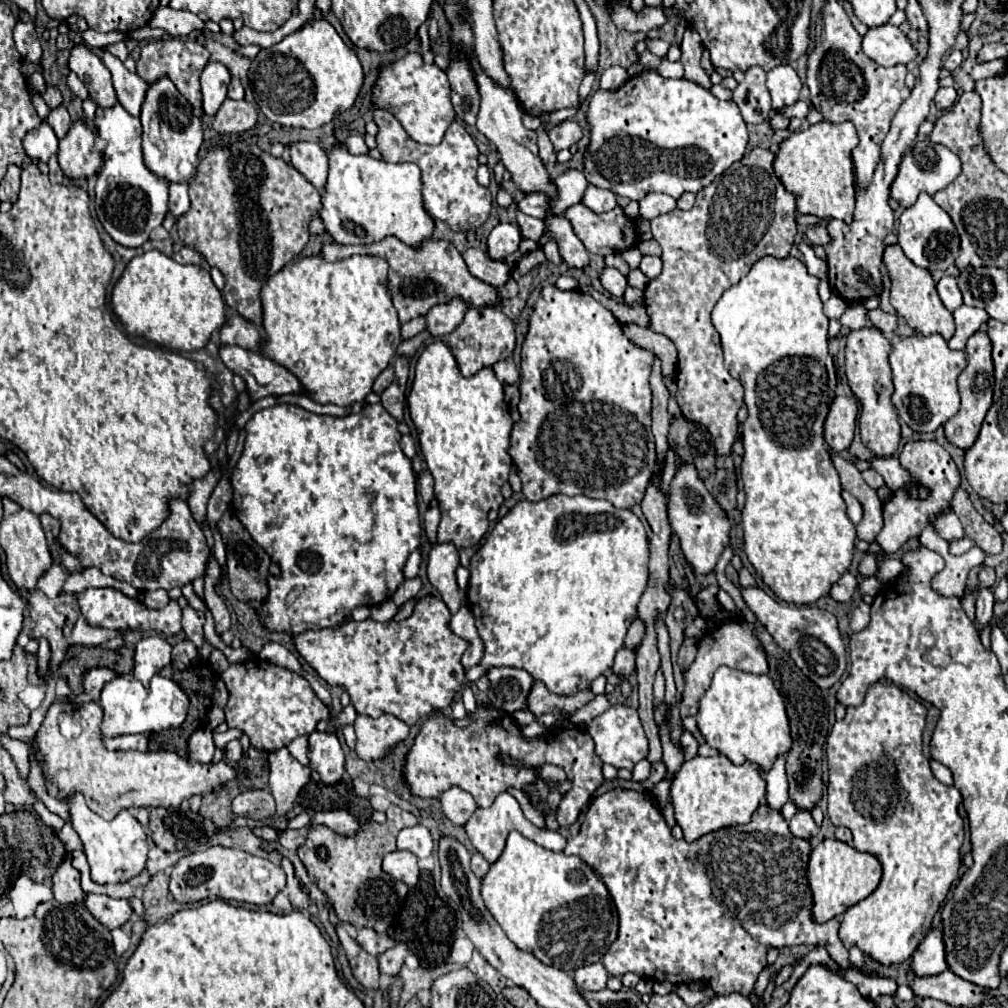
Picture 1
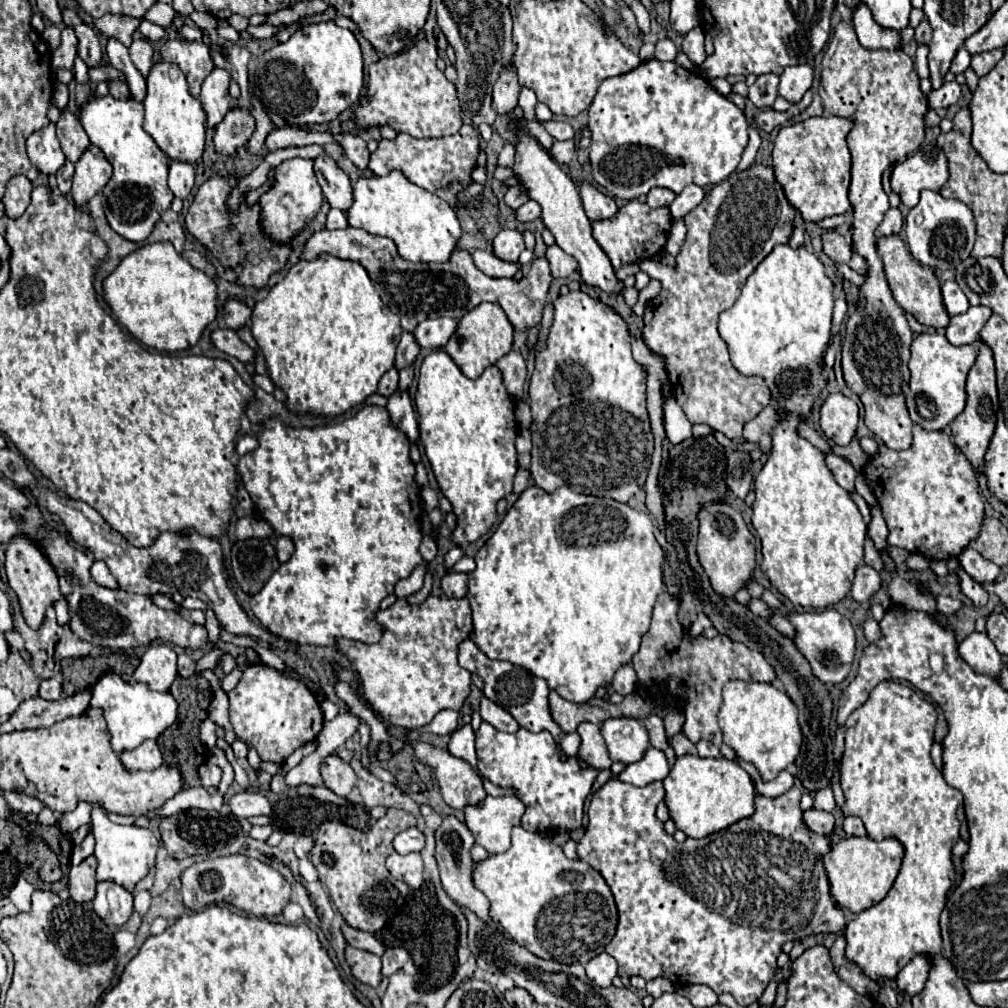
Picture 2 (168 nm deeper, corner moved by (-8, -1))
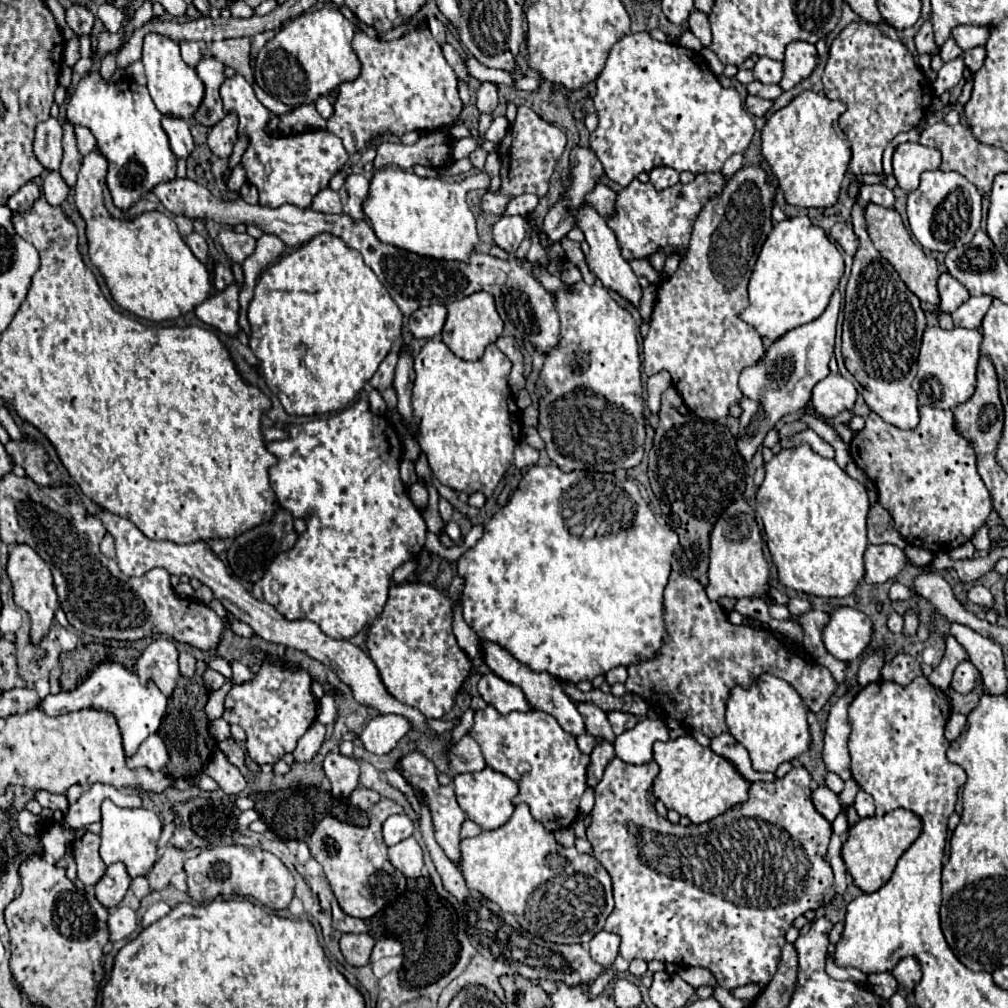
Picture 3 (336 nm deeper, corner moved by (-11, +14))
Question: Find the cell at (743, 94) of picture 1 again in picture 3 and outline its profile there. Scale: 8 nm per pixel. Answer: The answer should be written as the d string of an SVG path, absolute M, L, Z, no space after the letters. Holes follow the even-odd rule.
M761 57L755 63L753 75L755 75L755 81L761 81L761 83L779 83L783 77L783 63L769 57Z

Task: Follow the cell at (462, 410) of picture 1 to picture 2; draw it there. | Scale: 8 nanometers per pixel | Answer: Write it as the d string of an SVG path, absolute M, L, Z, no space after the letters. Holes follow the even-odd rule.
M436 350L428 354L420 366L418 392L414 396L414 402L418 412L418 424L420 424L420 440L424 444L426 456L432 464L432 470L442 494L450 500L454 514L458 518L458 524L452 530L450 540L458 546L476 542L478 538L488 534L490 528L498 522L496 504L498 500L508 498L512 494L512 482L518 472L516 448L514 448L514 440L516 440L514 402L506 392L502 374L496 366L488 366L480 378L470 380L462 374L462 370L456 366L456 362L450 358L448 352Z

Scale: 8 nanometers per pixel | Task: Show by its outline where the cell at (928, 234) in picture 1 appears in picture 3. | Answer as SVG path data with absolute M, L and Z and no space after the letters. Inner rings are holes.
M925 171L921 185L907 197L907 217L913 235L927 251L947 253L953 247L967 245L981 225L983 195L963 175L955 171Z

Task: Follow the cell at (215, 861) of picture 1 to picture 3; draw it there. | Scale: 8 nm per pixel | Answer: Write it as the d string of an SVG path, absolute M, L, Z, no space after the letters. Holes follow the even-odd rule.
M225 845L203 849L197 857L185 863L187 873L187 893L197 903L213 901L215 897L223 895L237 895L237 897L253 897L269 909L285 909L293 899L295 879L291 871L269 851L259 847L243 847L243 845Z

